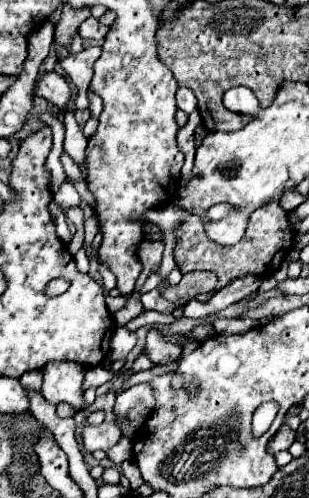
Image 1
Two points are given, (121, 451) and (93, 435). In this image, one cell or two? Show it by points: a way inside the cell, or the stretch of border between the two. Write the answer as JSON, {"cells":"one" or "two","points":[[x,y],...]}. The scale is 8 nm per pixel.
{"cells":"two","points":[[106,451],[106,449],[109,449],[112,445],[115,445],[116,441],[119,441],[122,435]]}

